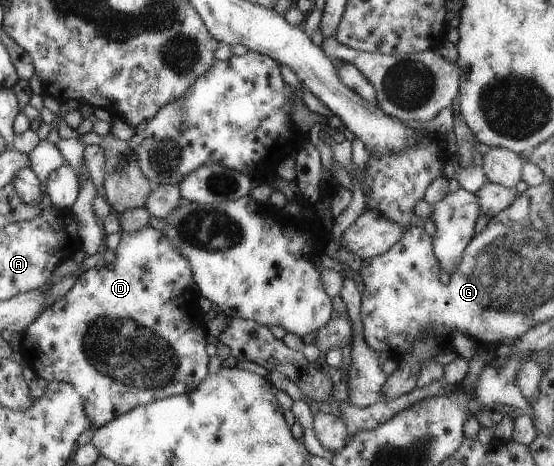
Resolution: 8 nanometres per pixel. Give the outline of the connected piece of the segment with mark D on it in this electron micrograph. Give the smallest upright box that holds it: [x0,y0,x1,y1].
[20,226,209,433]

